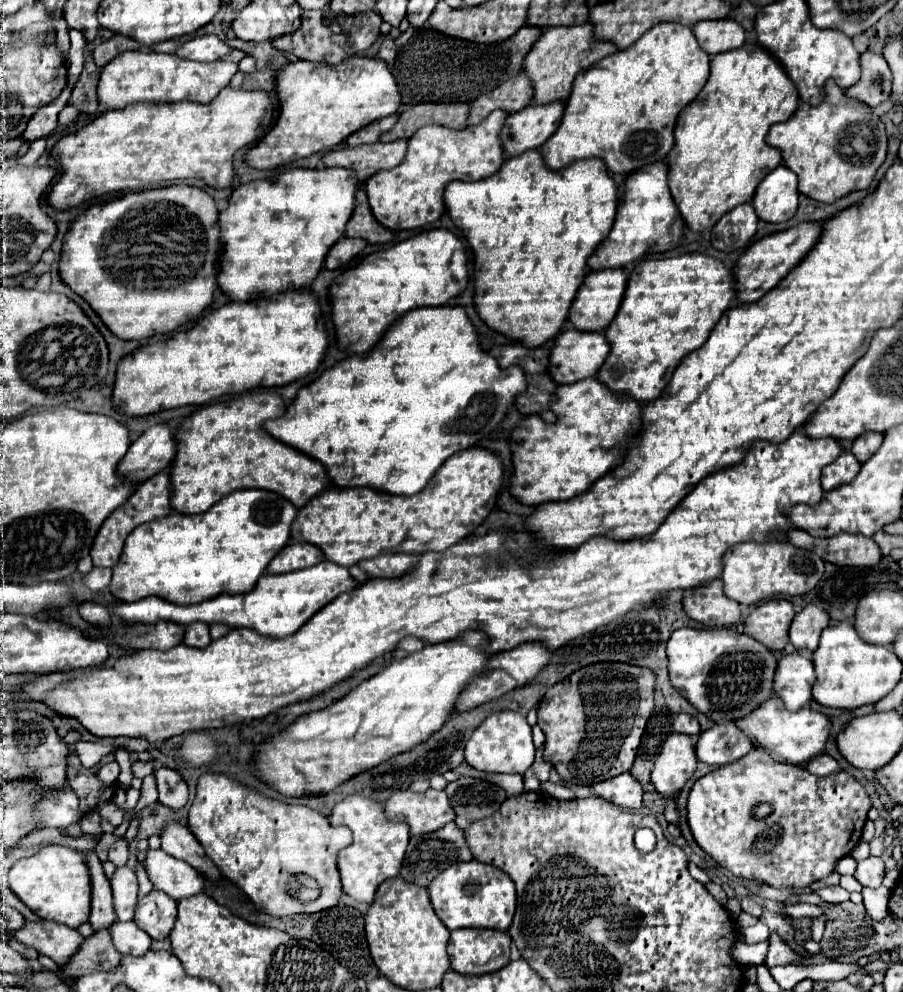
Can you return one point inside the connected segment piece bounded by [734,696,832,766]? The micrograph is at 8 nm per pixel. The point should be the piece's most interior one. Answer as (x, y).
(791, 737)

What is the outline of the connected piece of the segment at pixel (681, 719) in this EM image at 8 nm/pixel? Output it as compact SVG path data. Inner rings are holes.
M678 714L674 716L674 730L680 732L680 734L688 734L688 736L694 736L694 734L700 734L700 724L694 716L688 716L688 714Z

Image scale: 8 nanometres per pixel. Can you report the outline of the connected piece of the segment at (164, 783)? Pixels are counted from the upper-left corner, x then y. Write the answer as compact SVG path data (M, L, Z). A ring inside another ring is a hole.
M166 766L158 768L154 772L156 784L158 784L158 794L160 794L160 804L168 808L184 808L188 802L188 786L182 780L182 776Z

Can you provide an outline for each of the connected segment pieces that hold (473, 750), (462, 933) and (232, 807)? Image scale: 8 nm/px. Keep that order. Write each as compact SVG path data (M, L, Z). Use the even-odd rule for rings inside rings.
M494 712L488 716L480 728L474 730L472 738L466 744L466 762L482 772L508 772L508 774L524 774L534 762L534 744L532 744L532 728L526 722L526 716L520 712Z
M462 928L448 942L452 970L458 974L490 974L510 962L512 938L502 930Z
M208 772L198 780L196 798L188 812L188 828L204 846L206 856L214 860L220 872L236 886L240 886L250 896L250 900L258 910L264 910L276 918L328 910L328 908L334 908L342 896L336 856L342 848L350 846L352 832L346 826L334 828L326 816L322 816L320 812L308 806L294 806L294 804L270 800L260 792L242 786L240 782L228 776ZM298 874L304 874L306 880L312 878L314 882L294 882L294 892L302 888L302 896L306 896L306 892L314 892L314 884L318 884L318 900L294 900L294 896L290 896L290 876L298 876Z

